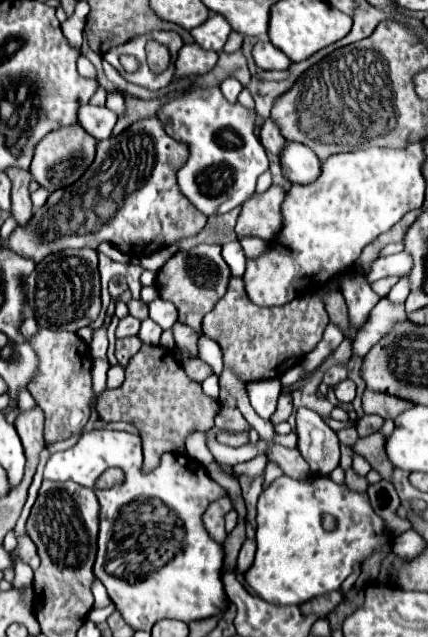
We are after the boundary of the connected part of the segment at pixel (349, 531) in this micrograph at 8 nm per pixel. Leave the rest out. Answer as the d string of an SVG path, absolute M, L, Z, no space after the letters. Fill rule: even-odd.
M287 475L275 479L257 501L257 555L245 581L265 601L275 605L301 605L313 597L331 593L351 575L353 563L367 559L383 541L387 541L387 529L379 515L369 505L367 493L353 493L347 485L337 485L331 477L313 475L309 481L295 481ZM331 513L337 519L335 531L321 527L321 515Z

